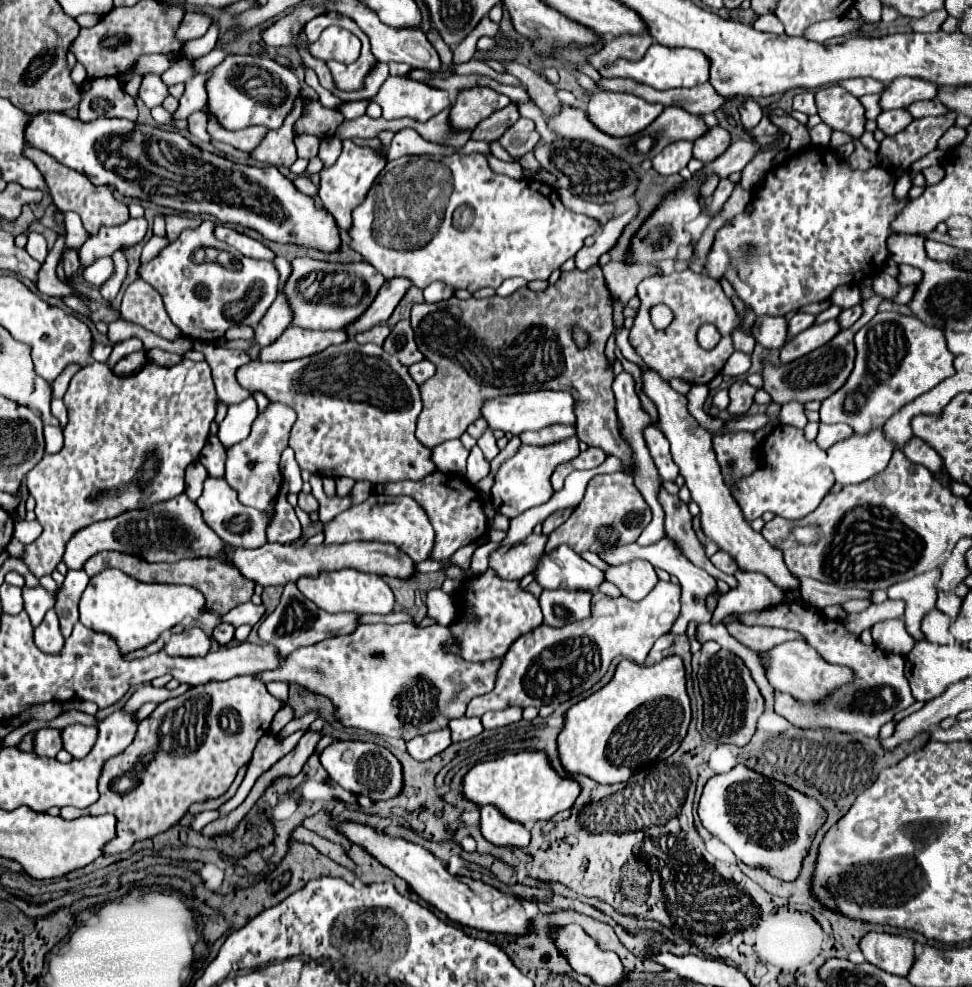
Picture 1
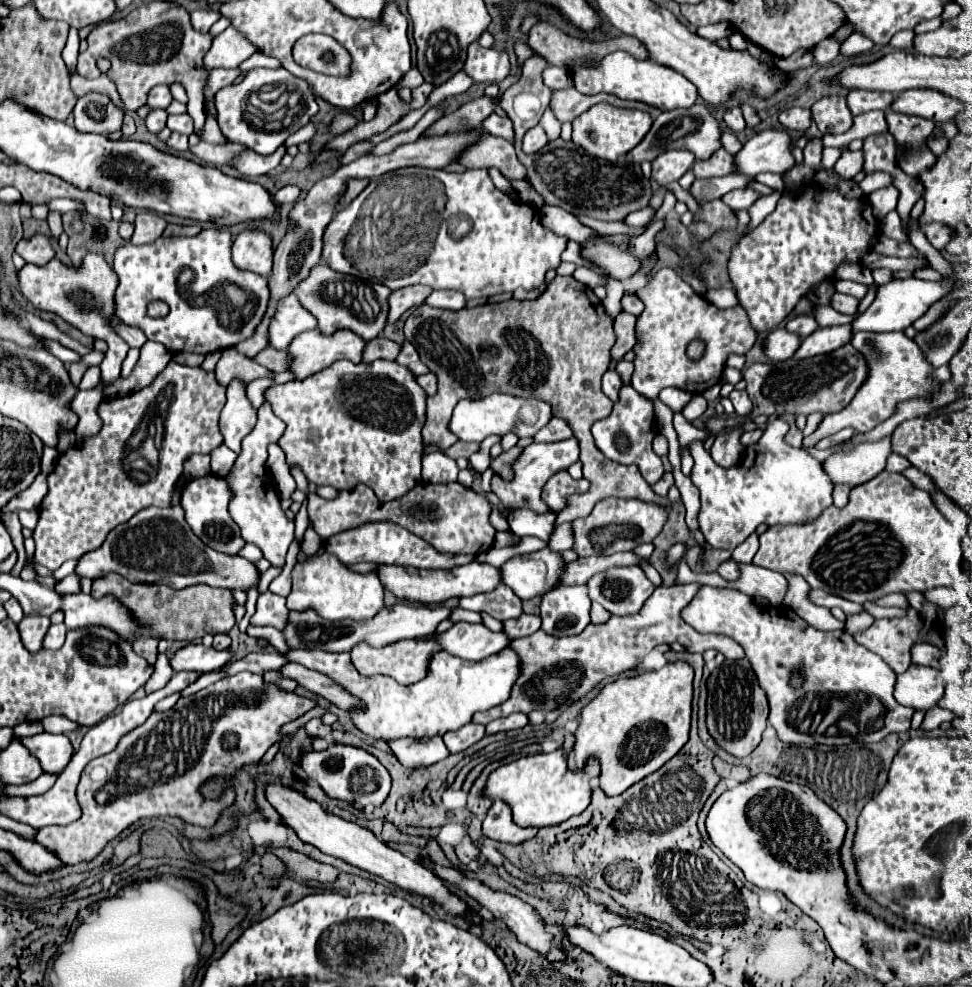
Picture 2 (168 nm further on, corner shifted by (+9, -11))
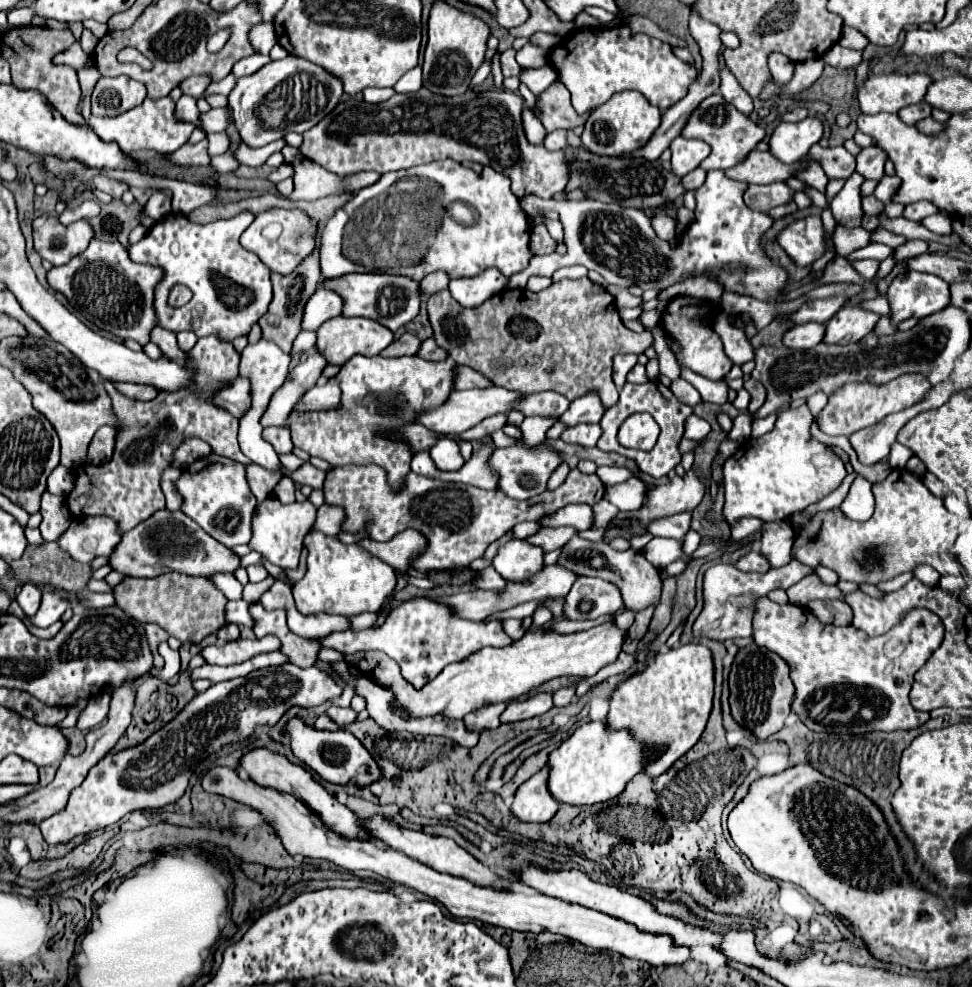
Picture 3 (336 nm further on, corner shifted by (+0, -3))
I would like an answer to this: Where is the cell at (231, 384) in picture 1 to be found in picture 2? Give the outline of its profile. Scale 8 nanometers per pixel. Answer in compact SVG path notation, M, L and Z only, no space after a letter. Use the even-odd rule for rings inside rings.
M233 347L229 351L223 351L223 355L215 367L215 377L219 379L219 385L223 385L223 387L227 387L233 379L241 379L243 383L251 383L253 379L261 379L261 377L269 377L275 383L287 383L287 381L295 379L287 371L275 373L271 369L261 367L259 363L251 361L249 357L237 353Z

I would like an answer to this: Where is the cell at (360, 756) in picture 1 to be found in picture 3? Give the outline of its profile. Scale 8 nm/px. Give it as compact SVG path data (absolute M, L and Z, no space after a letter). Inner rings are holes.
M294 717L286 723L286 733L290 737L292 753L302 763L306 763L310 769L314 769L324 781L330 781L330 783L336 783L336 785L346 785L348 781L356 781L356 785L366 787L366 785L372 785L374 781L378 781L380 775L382 775L374 757L346 729L318 731L318 729L306 725L302 719Z

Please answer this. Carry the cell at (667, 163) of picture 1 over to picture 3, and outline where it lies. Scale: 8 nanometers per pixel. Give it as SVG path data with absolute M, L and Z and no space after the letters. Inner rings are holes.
M676 137L670 145L670 151L672 151L672 171L682 177L692 169L696 169L710 155L710 145L704 143L702 139Z

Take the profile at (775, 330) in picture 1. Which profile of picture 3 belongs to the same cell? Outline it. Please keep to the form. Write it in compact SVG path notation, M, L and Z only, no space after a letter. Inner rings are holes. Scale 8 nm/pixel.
M804 323L792 327L784 335L784 345L790 349L812 349L816 347L826 333L826 323Z

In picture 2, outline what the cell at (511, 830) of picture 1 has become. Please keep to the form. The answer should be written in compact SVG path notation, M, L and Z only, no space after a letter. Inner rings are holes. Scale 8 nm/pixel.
M499 799L491 805L491 809L487 811L487 817L483 821L483 835L493 841L499 841L499 843L521 845L527 839L535 837L535 833L537 833L537 829L533 829L533 827L529 827L529 829L517 827L511 817L511 809Z

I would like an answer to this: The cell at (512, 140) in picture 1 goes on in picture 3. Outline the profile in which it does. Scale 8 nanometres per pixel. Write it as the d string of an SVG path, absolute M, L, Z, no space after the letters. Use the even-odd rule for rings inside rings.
M554 131L554 133L548 133L546 139L544 139L544 147L548 151L558 151L558 149L564 149L568 143L566 143L566 131Z

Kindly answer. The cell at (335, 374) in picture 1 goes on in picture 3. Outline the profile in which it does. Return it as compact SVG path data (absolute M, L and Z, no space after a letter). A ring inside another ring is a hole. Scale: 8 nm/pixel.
M356 355L350 361L342 365L342 371L336 375L340 379L342 387L342 405L338 411L328 411L328 413L292 413L290 415L290 433L292 433L292 443L294 447L300 447L306 451L310 457L320 457L328 461L332 467L342 467L342 465L380 465L388 471L388 483L392 487L402 485L402 477L410 471L410 461L412 461L412 451L408 445L400 441L390 441L382 433L386 429L396 429L406 423L412 423L416 413L420 409L434 409L436 405L444 403L448 399L448 393L454 387L454 369L456 361L450 357L446 361L426 361L422 357L396 357L396 359L384 359L380 355L376 357L362 357Z

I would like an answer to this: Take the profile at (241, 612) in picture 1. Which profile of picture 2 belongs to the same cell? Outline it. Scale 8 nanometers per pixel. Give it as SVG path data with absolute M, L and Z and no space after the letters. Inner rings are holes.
M271 591L261 593L257 599L257 611L251 617L251 625L271 625L281 631L285 623L287 623L285 597L273 595Z

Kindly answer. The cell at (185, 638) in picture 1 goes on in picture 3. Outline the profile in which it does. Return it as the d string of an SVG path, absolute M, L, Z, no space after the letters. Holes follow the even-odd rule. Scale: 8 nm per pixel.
M268 635L262 639L238 639L238 641L226 643L224 647L210 645L202 651L202 657L212 665L234 665L234 663L244 663L258 653L268 653L278 649L280 649L280 639L274 635Z

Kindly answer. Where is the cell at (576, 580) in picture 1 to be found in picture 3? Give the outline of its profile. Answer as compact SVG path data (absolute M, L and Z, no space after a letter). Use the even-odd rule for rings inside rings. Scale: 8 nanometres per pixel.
M510 539L498 547L492 565L506 581L526 581L542 569L542 557L544 551L540 547L534 547L528 541Z

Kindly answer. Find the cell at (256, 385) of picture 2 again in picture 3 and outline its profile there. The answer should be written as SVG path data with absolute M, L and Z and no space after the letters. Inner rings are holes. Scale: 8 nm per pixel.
M302 331L302 333L296 337L294 349L292 349L290 355L298 353L298 351L308 351L308 349L312 349L312 347L316 347L316 331Z

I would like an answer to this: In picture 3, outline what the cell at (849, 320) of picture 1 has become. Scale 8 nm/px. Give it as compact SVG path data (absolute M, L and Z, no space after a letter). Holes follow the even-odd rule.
M904 271L890 283L888 301L892 307L892 323L900 323L908 317L924 319L951 304L950 286L930 273Z

